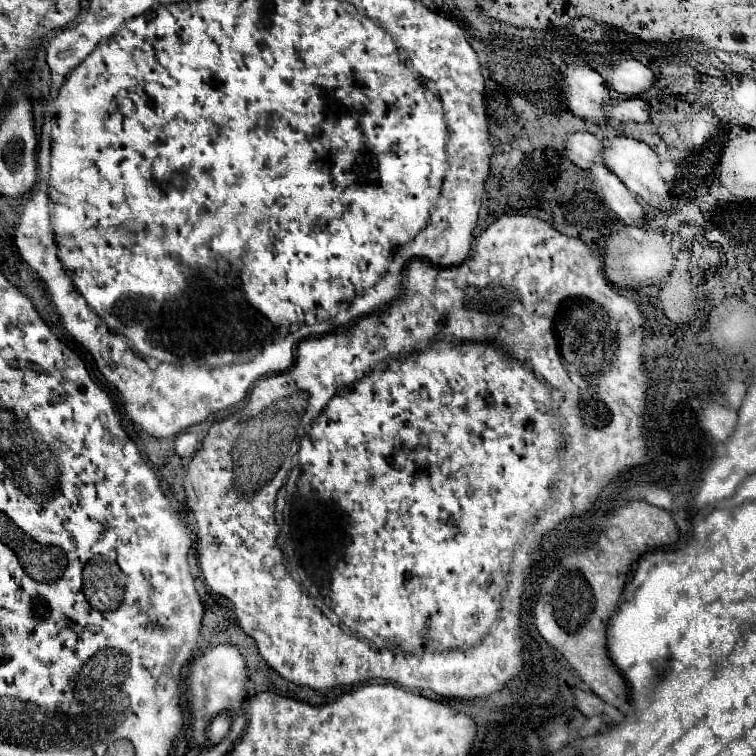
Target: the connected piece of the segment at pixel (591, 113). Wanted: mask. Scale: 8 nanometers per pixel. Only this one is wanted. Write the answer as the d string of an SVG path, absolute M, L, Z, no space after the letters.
M566 63L564 71L564 89L562 95L570 107L570 111L586 121L602 125L606 115L602 111L602 103L610 101L604 79L586 63Z

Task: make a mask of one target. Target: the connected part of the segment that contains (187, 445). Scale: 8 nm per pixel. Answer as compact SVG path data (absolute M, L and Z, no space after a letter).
M180 433L174 441L174 447L178 457L192 457L198 449L198 439L194 433Z

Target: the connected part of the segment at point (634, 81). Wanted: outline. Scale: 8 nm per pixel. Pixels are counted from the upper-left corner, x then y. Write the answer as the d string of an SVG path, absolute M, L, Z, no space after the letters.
M620 59L618 63L612 65L612 75L610 75L608 87L620 95L632 97L632 95L640 95L642 91L646 91L654 79L656 79L654 73L640 61Z

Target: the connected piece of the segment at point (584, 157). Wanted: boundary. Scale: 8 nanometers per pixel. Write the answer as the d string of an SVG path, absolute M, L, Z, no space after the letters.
M576 131L566 139L566 157L580 169L588 169L600 151L602 143L588 131Z

